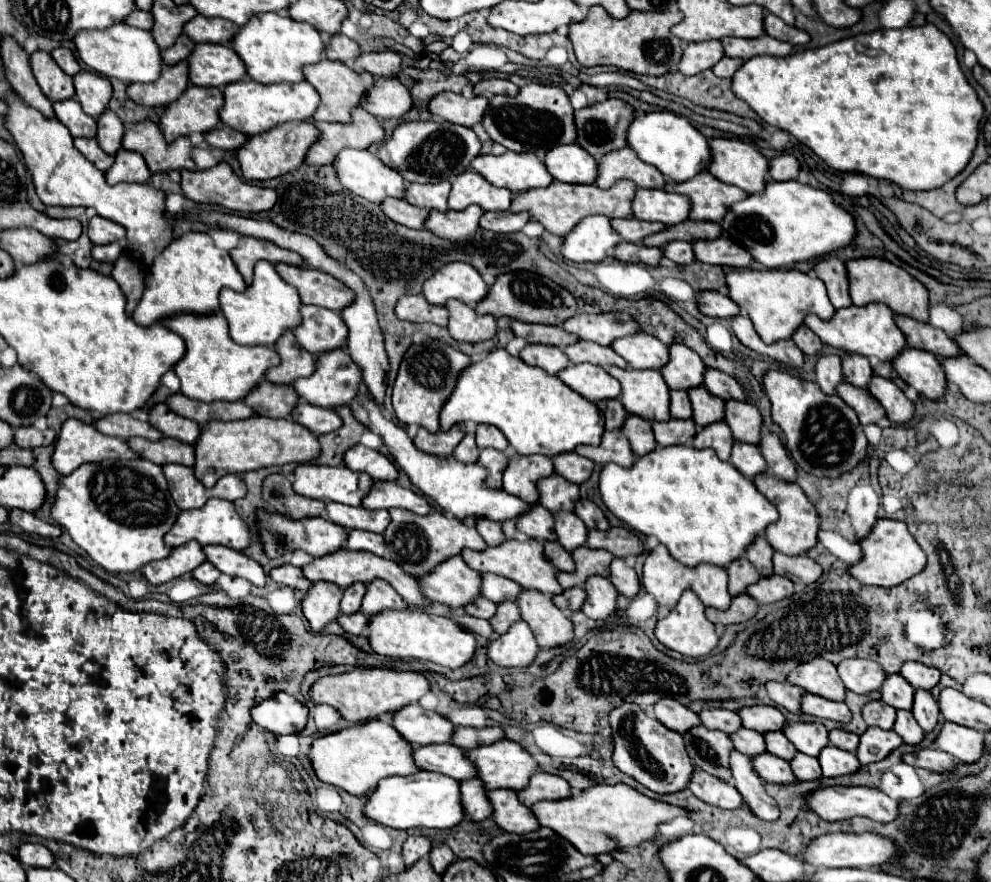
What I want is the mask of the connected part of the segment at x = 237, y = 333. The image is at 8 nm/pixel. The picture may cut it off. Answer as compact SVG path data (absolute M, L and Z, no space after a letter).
M256 262L254 280L244 292L234 292L230 288L220 290L220 310L228 320L230 338L244 346L272 346L284 330L292 330L300 324L300 306L298 290L286 284L270 262Z

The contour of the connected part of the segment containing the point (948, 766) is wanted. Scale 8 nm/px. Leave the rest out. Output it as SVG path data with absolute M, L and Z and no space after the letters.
M922 748L914 754L904 754L902 760L910 766L920 766L934 772L950 772L956 768L956 760L950 754L934 748Z

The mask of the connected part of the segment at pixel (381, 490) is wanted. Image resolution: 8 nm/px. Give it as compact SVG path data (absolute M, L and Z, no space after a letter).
M374 482L374 490L366 494L362 500L362 506L368 510L378 510L378 508L406 508L416 514L428 514L430 504L424 496L418 496L410 488L402 488L394 482Z

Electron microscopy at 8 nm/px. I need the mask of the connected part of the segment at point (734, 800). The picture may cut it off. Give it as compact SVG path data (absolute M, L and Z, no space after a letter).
M694 766L694 774L690 778L688 788L692 790L694 796L718 808L734 810L742 804L742 796L732 784L722 782L720 778L714 778L712 774L706 774L706 770L702 772L700 766Z

